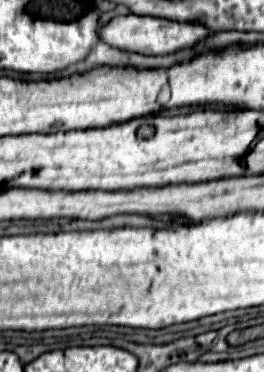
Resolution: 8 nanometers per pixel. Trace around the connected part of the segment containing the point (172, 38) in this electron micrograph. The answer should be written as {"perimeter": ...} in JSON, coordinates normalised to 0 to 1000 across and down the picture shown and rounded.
{"perimeter":[[[436,43],[398,70],[375,75],[375,108],[473,140],[527,140],[527,145],[648,145],[708,124],[739,124],[761,113],[792,81],[761,65],[693,65],[693,59],[648,59],[617,48],[557,48],[557,43]]]}

